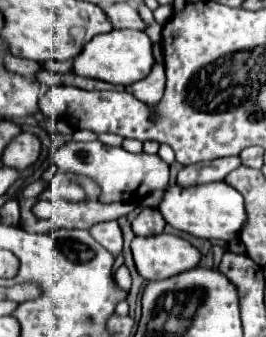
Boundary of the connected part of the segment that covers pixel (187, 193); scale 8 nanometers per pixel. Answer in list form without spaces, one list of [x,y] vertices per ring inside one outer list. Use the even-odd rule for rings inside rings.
[[[212,182],[212,184],[202,184],[202,186],[192,186],[192,188],[180,188],[172,186],[166,190],[164,200],[158,208],[164,216],[164,220],[182,232],[188,232],[196,238],[204,240],[232,240],[240,234],[246,222],[246,210],[244,210],[244,200],[238,190],[228,186],[226,182]]]

